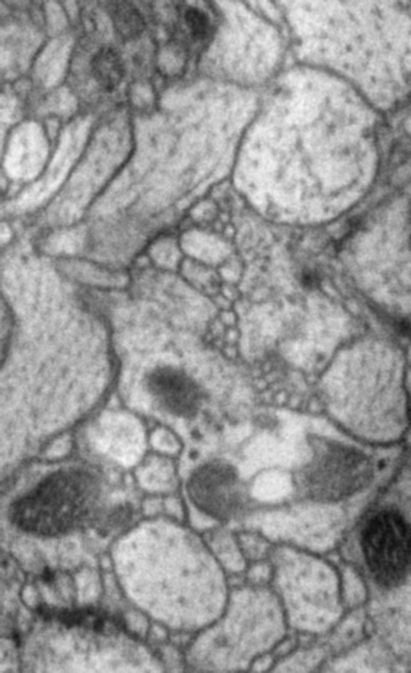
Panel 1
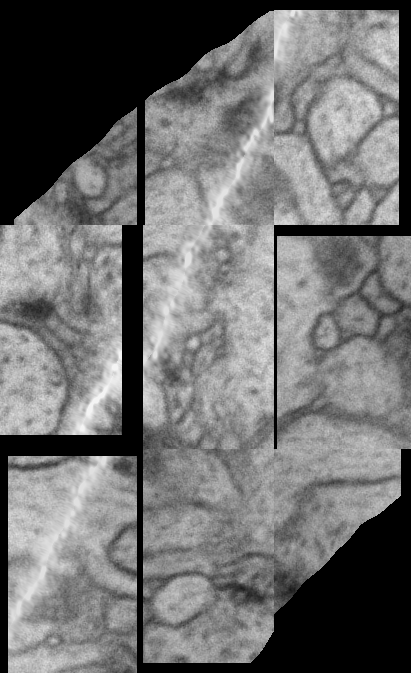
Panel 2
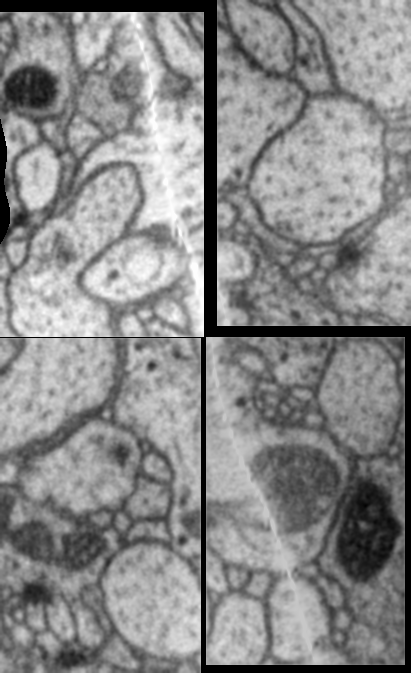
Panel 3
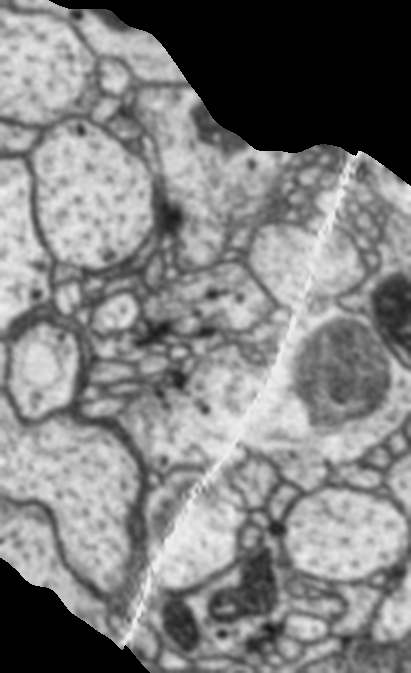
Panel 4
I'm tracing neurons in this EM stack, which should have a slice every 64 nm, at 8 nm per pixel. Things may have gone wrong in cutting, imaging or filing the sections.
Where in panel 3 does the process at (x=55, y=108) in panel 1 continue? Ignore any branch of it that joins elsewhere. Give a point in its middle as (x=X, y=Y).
(x=82, y=134)

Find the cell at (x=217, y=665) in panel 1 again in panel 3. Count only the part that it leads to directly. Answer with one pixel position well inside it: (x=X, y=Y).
(x=238, y=641)

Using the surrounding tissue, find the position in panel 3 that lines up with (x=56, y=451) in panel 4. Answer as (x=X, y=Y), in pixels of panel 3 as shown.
(x=79, y=324)

